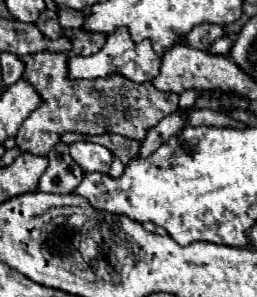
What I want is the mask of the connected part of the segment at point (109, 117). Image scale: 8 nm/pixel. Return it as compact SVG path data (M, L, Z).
M66 30L64 34L72 34L72 52L54 54L54 52L38 52L22 56L20 60L26 66L24 80L30 82L42 98L42 104L24 120L16 134L16 144L24 152L32 152L36 156L46 156L58 142L60 134L76 132L82 136L94 134L122 134L132 140L144 140L148 130L154 128L164 116L178 110L178 94L160 92L152 86L152 82L134 84L124 80L122 76L110 76L108 80L70 80L66 70L68 56L90 56L98 52L106 36L98 32Z

